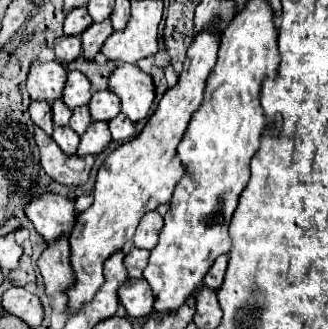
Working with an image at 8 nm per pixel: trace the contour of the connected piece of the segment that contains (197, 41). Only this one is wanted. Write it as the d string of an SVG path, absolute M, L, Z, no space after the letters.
M214 27L198 33L188 47L188 55L184 59L184 69L180 71L178 83L162 95L154 115L148 119L142 133L130 139L128 143L116 147L104 159L94 185L94 203L90 209L78 215L78 225L70 235L70 261L74 265L74 271L78 273L78 285L74 285L74 289L70 291L70 313L78 311L82 303L90 301L102 287L104 261L114 251L130 245L138 221L144 217L144 213L172 199L176 185L186 173L186 167L178 159L176 149L188 129L192 113L202 103L206 79L216 65L218 45L220 33L214 31Z

